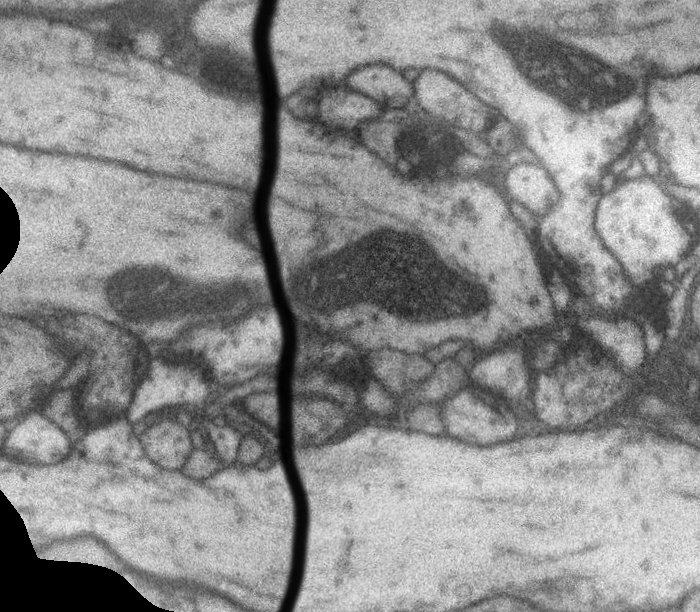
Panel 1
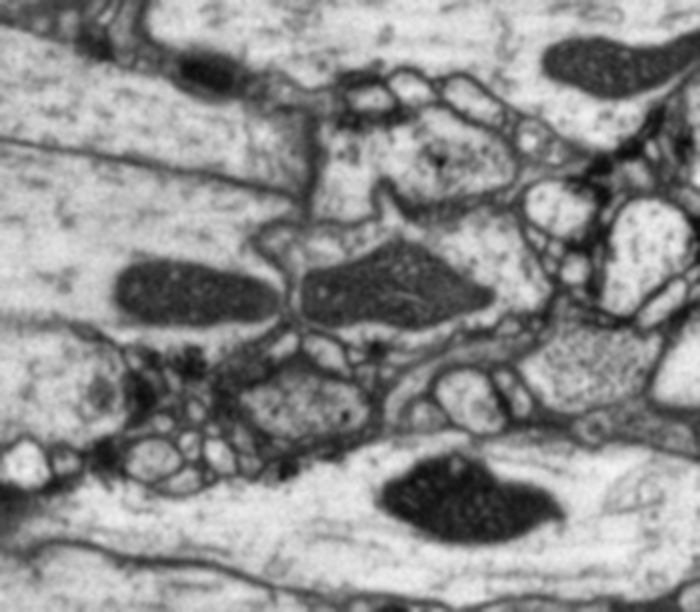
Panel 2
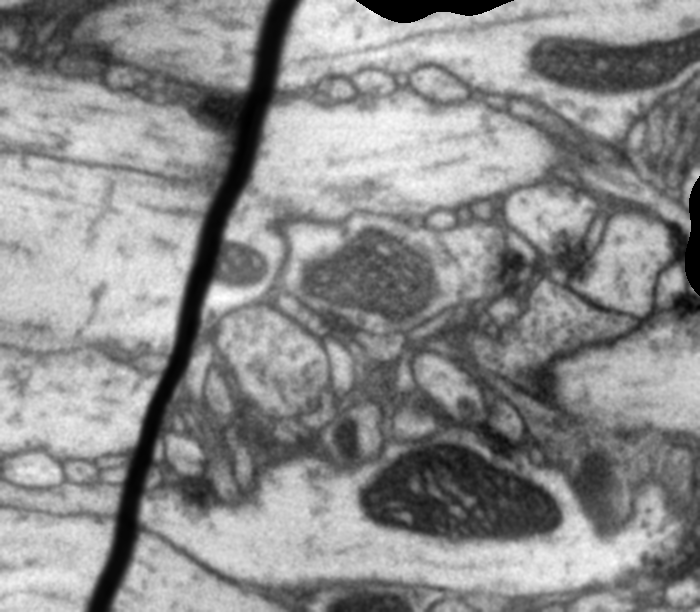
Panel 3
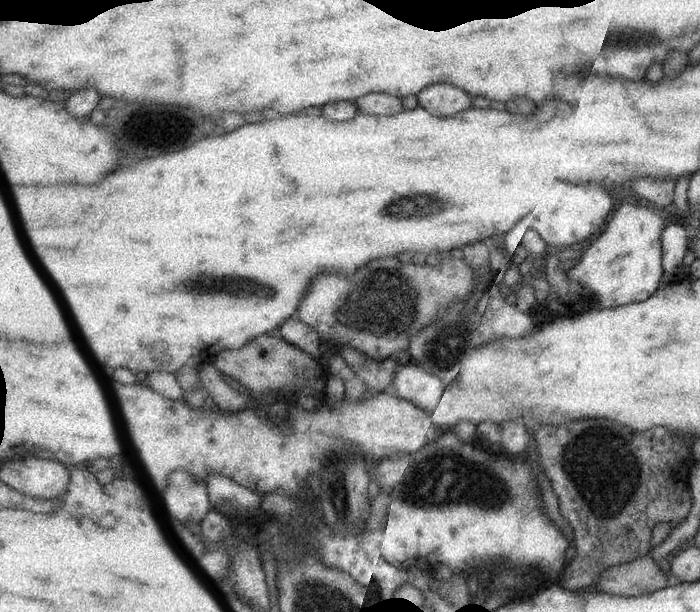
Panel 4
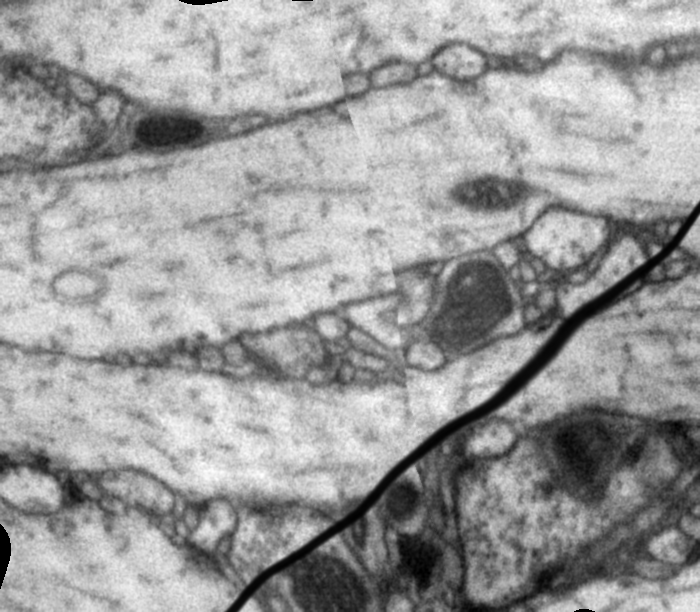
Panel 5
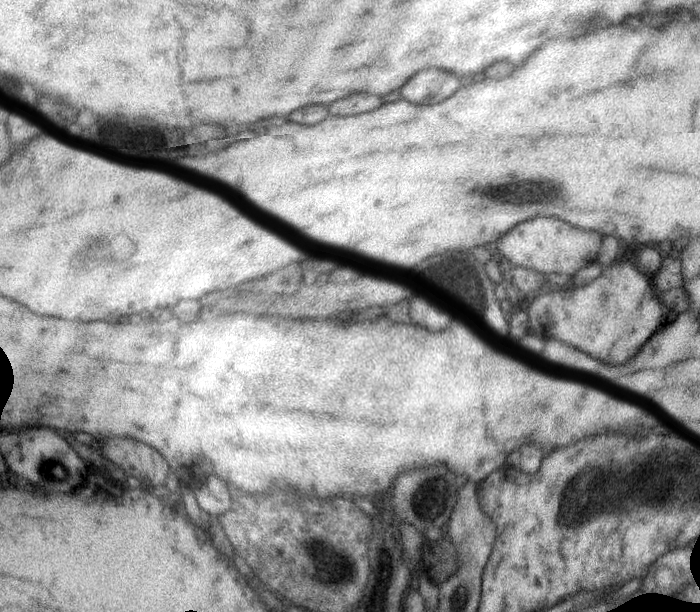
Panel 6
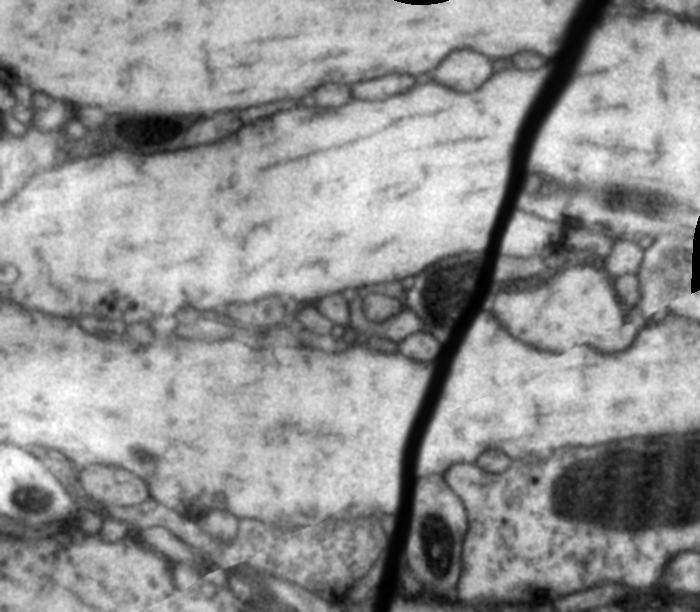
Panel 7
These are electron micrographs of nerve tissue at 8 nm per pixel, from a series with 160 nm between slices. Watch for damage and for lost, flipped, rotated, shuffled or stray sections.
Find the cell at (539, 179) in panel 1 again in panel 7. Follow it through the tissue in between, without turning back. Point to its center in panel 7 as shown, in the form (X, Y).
(515, 234)

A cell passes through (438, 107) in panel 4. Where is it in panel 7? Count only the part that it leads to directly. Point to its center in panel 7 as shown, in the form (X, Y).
(467, 69)

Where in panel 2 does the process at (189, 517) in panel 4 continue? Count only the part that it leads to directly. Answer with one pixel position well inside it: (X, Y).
(221, 456)

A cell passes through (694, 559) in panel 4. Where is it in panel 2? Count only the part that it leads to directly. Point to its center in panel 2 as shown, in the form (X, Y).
(694, 598)

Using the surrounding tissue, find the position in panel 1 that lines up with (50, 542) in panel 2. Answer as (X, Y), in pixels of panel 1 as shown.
(61, 516)

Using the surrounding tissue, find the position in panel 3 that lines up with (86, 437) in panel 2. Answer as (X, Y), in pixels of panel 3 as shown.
(98, 440)

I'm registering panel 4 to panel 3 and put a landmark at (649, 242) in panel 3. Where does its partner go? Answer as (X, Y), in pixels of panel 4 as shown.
(659, 224)

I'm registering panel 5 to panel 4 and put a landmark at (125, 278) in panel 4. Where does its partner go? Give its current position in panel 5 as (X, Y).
(144, 269)

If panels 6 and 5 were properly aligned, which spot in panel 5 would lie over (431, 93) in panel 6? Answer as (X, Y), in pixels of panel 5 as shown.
(458, 59)

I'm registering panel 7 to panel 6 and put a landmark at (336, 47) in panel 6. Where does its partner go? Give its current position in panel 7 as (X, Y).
(364, 24)

